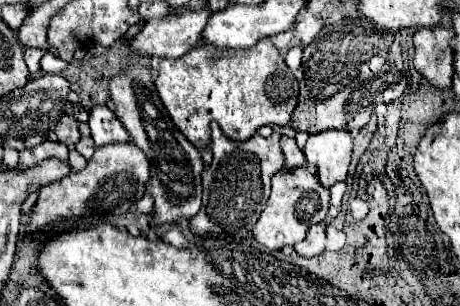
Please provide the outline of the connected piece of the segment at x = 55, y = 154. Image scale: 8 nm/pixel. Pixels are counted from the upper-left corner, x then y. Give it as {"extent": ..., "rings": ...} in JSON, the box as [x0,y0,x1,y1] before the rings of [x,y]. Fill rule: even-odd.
{"extent":[18,142,68,170],"rings":[[[42,142],[38,144],[36,148],[32,148],[32,156],[26,158],[26,156],[20,156],[20,162],[18,162],[18,170],[22,168],[34,168],[38,162],[46,160],[46,158],[58,158],[62,162],[68,162],[68,148],[66,144],[60,144],[60,142]]]}

